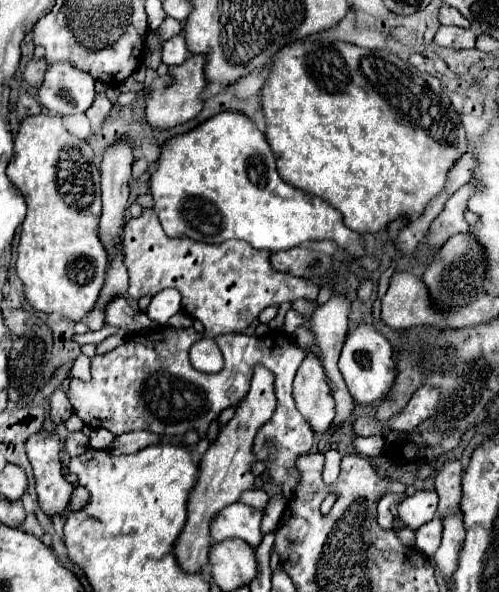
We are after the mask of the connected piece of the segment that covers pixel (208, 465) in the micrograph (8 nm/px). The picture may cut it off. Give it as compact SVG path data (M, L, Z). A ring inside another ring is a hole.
M257 365L247 397L235 409L235 417L225 427L221 427L217 441L207 449L207 453L199 463L199 477L187 499L187 523L175 541L175 557L185 573L199 573L207 565L209 547L213 543L209 535L209 525L213 517L227 505L239 501L245 489L253 489L255 481L255 475L251 475L251 463L255 463L253 439L257 429L271 417L273 409L275 409L273 373L263 365Z

